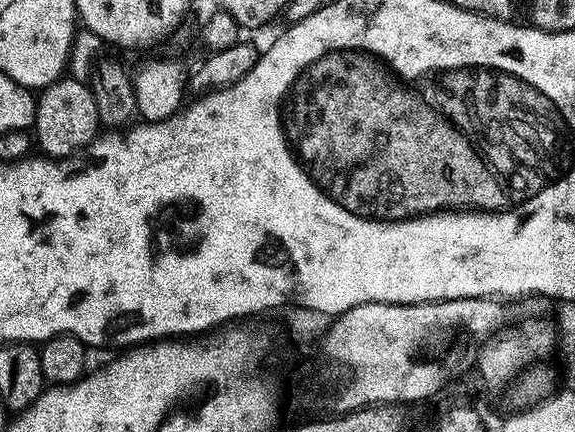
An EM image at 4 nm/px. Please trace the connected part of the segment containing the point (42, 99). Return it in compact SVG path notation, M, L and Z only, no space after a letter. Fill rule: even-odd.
M62 76L50 86L40 91L36 95L36 99L37 120L35 123L35 142L38 147L41 145L45 149L42 151L48 157L60 160L76 155L78 152L84 151L89 143L98 137L101 121L99 120L99 112L95 108L95 96L93 95L92 89L86 83L68 76Z

